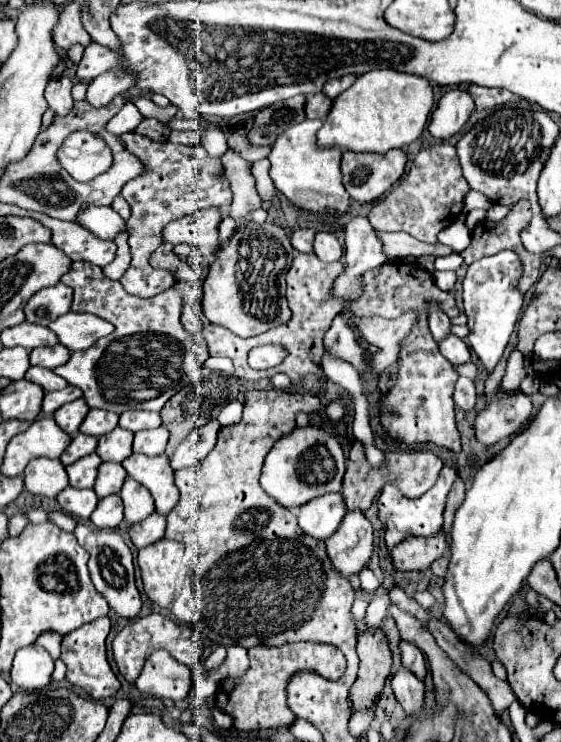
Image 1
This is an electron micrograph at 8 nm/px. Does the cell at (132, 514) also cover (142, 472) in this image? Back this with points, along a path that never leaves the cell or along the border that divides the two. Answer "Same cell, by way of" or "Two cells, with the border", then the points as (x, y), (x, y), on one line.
Two cells, with the border (128, 476), (144, 485), (150, 491), (154, 498), (155, 512)

